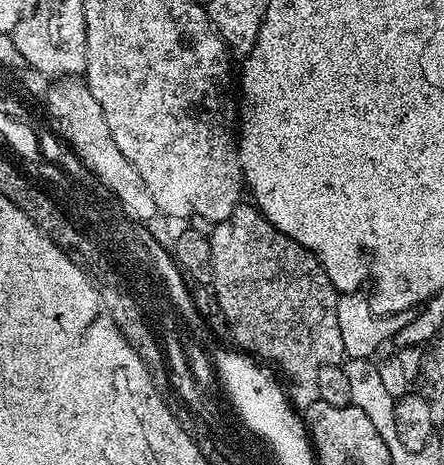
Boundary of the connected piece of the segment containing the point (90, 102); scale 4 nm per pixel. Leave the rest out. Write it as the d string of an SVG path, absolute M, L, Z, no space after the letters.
M68 76L52 81L50 88L53 93L47 114L59 121L57 130L62 141L75 151L88 175L96 178L111 193L132 223L146 224L157 213L153 196L149 196L149 188L145 188L141 172L137 172L137 168L133 168L133 164L121 156L121 148L117 148L113 132L109 132L109 124L105 124L105 112L101 112L101 104L93 100L86 81L79 76Z

